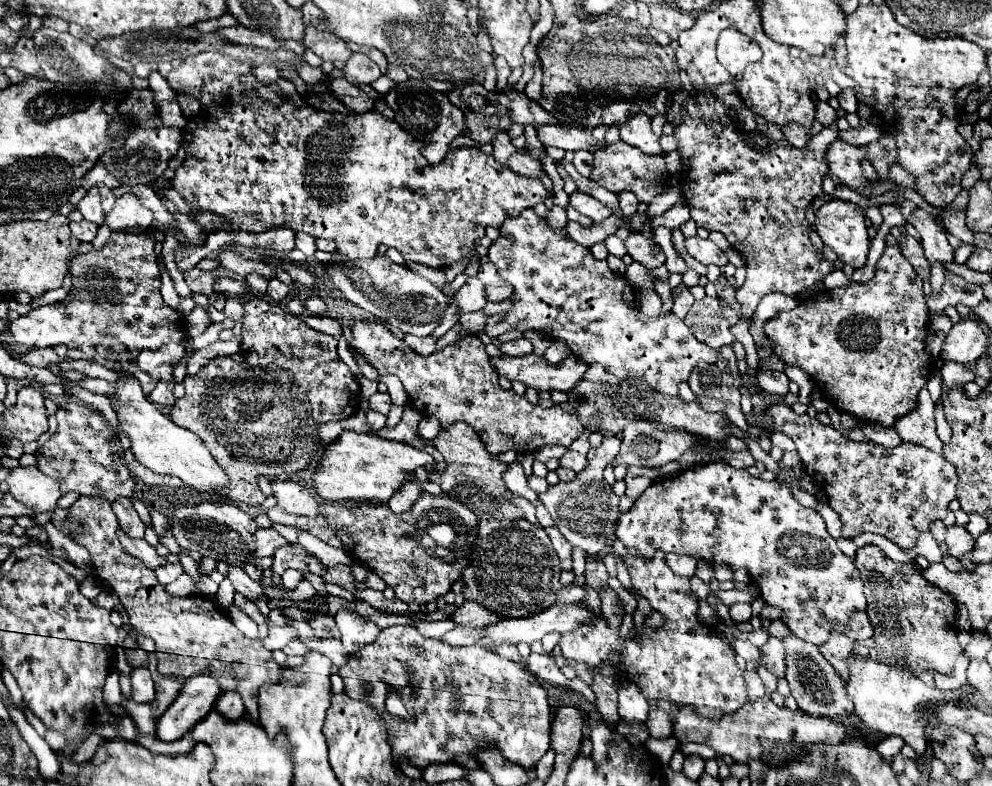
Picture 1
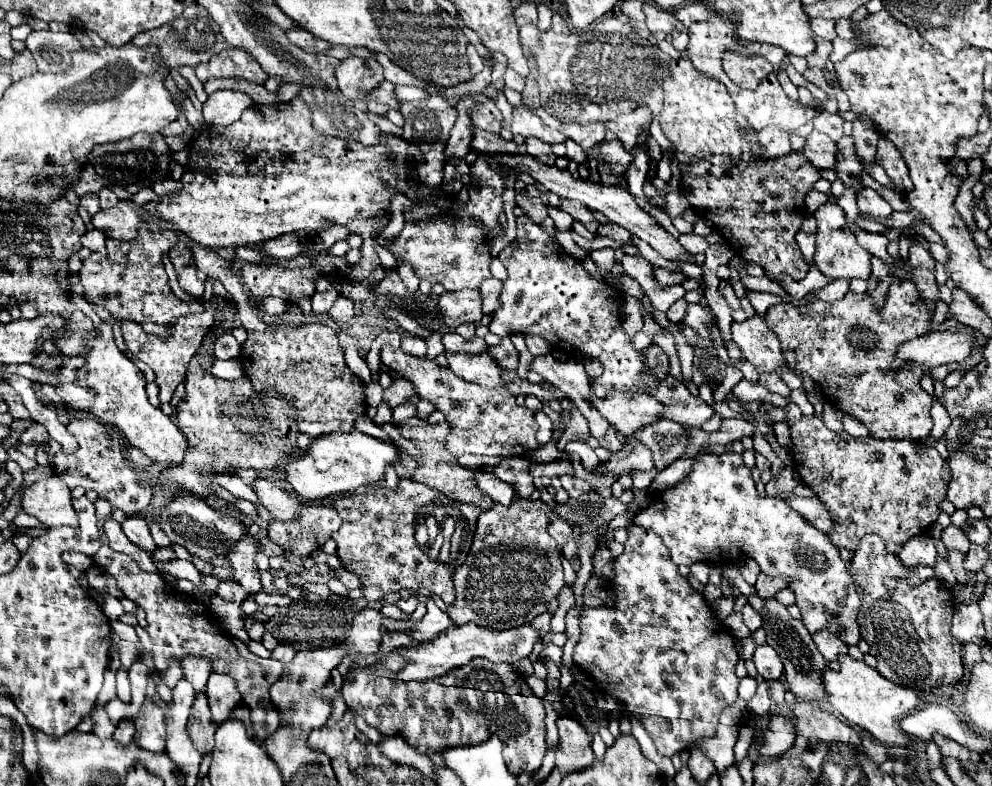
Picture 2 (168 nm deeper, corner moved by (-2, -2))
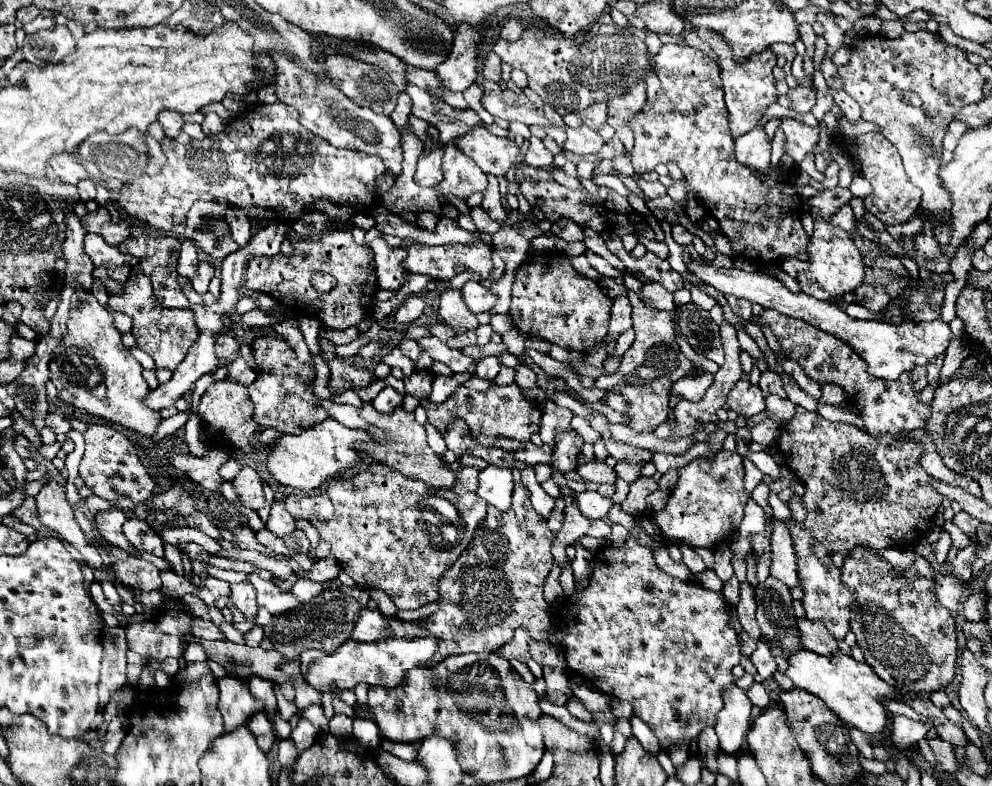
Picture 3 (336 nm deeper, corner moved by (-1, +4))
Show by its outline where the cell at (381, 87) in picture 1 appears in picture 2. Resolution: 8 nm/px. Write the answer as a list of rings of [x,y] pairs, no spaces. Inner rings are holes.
[[[396,86],[395,94],[400,100],[419,101],[425,100],[430,96],[426,89],[414,86]]]

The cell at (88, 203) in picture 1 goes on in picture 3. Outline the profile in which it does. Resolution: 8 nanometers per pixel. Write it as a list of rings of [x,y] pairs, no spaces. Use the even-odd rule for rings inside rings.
[[[80,180],[76,186],[80,190],[80,200],[82,202],[94,200],[94,196],[96,196],[96,184],[94,184],[94,180]]]

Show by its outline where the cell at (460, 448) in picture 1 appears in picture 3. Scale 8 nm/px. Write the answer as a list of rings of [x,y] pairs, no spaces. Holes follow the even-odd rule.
[[[364,402],[362,410],[360,410],[360,416],[366,422],[370,422],[370,424],[374,424],[374,426],[378,426],[378,428],[382,428],[386,432],[386,440],[384,442],[372,440],[368,444],[358,444],[360,452],[364,452],[364,454],[368,454],[368,456],[372,456],[376,460],[380,460],[382,464],[386,464],[386,466],[402,472],[408,478],[426,482],[428,486],[434,486],[434,488],[452,488],[454,486],[456,472],[442,460],[440,454],[436,454],[428,446],[428,442],[426,442],[426,428],[414,420],[414,414],[410,414],[410,412],[402,410],[402,408],[396,408],[390,414],[382,414],[382,412],[378,412],[372,406],[372,402]]]

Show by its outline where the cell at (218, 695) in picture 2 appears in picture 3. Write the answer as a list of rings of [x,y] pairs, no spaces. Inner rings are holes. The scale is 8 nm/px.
[[[224,676],[218,680],[220,702],[218,710],[224,718],[224,728],[234,730],[234,726],[244,726],[246,720],[262,710],[262,702],[258,702],[250,692],[246,682],[236,676]]]

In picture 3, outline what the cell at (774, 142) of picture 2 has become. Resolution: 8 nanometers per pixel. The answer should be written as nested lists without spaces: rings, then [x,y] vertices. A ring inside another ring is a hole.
[[[754,128],[748,134],[742,134],[736,140],[736,158],[738,162],[752,166],[756,170],[770,168],[770,138],[764,128]]]

